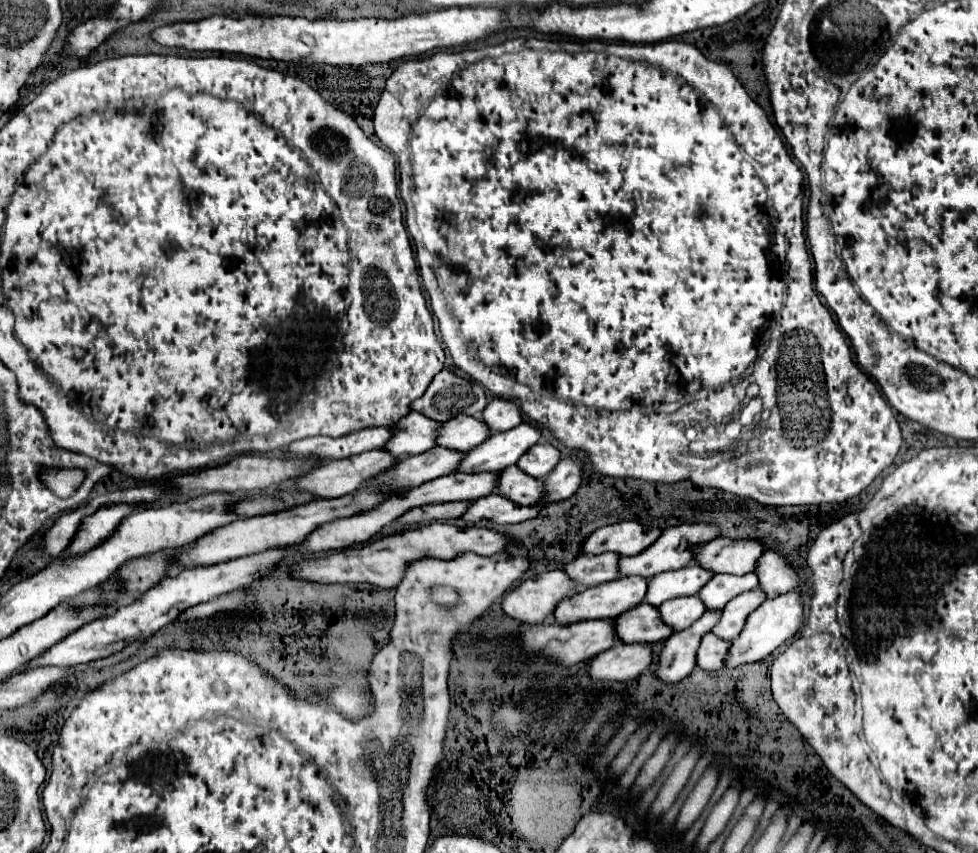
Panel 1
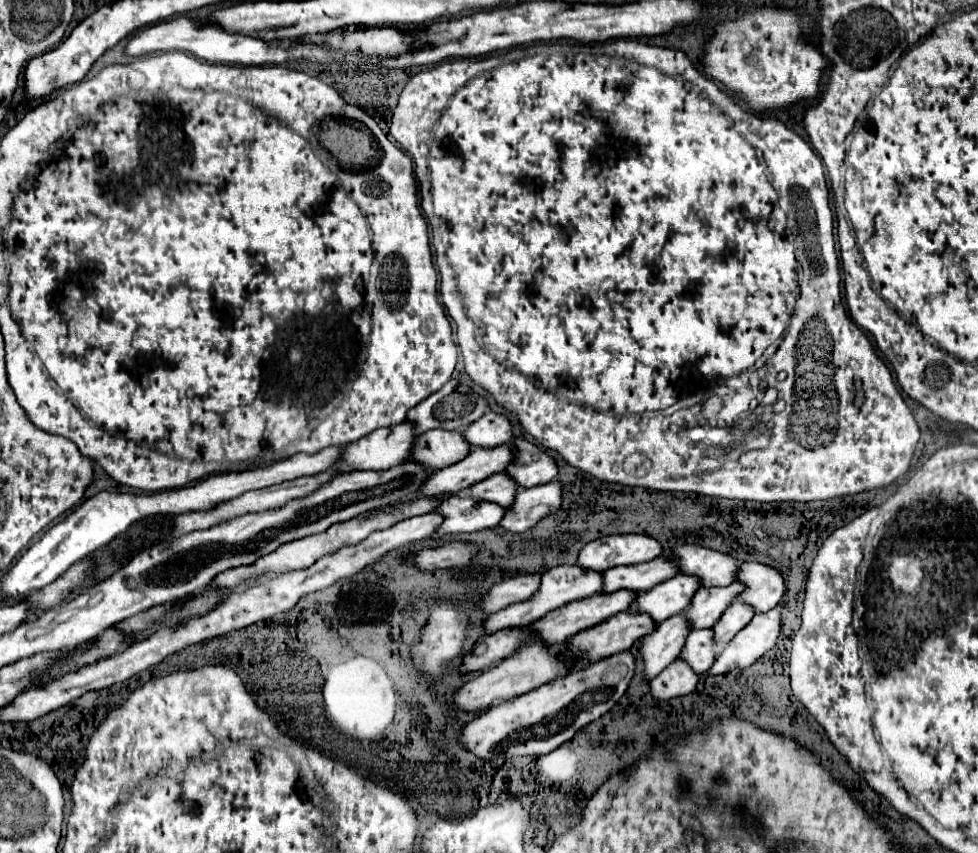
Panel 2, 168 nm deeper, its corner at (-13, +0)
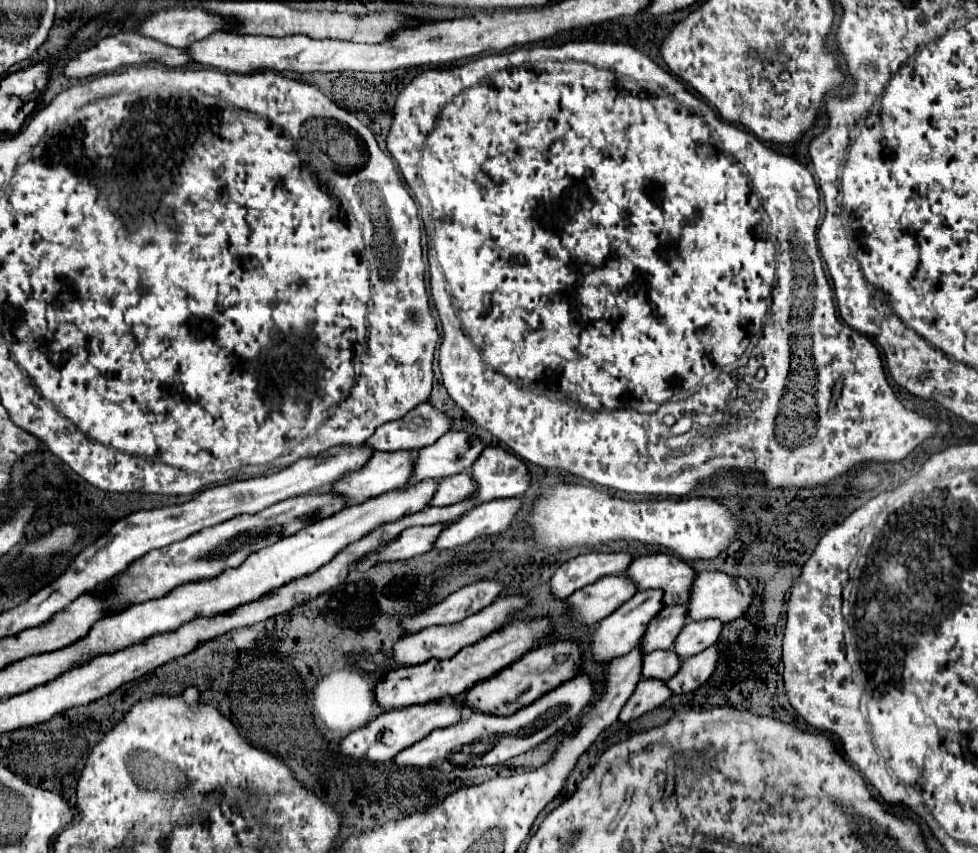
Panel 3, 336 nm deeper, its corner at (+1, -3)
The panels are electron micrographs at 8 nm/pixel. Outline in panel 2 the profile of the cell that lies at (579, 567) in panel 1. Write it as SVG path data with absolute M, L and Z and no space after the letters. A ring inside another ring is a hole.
M565 564L565 566L551 568L549 572L543 574L541 588L537 590L537 594L533 598L529 598L527 602L519 602L519 604L507 606L505 610L499 610L499 612L491 614L489 620L485 622L485 630L487 632L497 632L497 630L503 630L503 628L525 628L525 626L533 624L533 622L537 622L539 618L543 618L547 612L565 606L567 602L581 600L581 598L587 598L591 594L597 594L599 586L603 586L603 572L587 570L587 568L581 568L577 564L575 566L567 566Z

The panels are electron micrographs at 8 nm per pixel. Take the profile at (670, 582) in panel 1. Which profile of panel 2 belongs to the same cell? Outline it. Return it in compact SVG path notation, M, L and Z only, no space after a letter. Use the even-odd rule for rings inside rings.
M677 574L675 578L665 580L639 594L635 610L651 614L653 620L659 624L669 616L685 612L691 596L695 596L695 590L699 590L699 578Z

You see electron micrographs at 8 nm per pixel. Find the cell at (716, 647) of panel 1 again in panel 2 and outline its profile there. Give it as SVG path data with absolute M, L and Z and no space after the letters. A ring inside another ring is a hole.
M695 630L693 634L689 634L687 644L681 652L683 660L687 660L697 674L709 672L711 666L715 664L717 654L719 652L717 652L713 630Z

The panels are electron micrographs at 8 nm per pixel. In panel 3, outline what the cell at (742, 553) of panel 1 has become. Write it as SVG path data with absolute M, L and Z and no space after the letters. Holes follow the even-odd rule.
M649 555L633 559L623 571L639 591L661 589L663 605L685 605L693 583L693 569L675 555Z

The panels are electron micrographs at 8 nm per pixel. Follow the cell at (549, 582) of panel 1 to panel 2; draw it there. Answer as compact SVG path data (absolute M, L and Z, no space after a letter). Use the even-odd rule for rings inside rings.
M529 574L529 576L515 576L509 580L503 580L495 584L487 594L483 594L483 608L487 612L503 610L511 604L529 600L541 586L541 574Z

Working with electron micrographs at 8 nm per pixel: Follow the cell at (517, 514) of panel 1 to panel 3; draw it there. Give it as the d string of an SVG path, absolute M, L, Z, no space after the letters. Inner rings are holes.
M429 525L429 527L411 527L405 529L395 541L391 541L387 547L377 549L377 553L371 553L369 557L365 557L359 565L357 571L365 571L371 569L379 563L385 561L403 561L403 559L411 559L415 555L421 555L429 549L433 549L433 543L437 539L437 535L441 533L443 525Z

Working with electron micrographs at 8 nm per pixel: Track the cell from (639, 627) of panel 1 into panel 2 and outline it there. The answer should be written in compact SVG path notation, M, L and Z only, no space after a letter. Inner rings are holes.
M635 610L619 612L619 614L611 616L609 620L601 622L599 626L595 626L595 628L589 628L589 630L583 630L583 632L575 634L575 636L571 638L569 652L581 656L577 668L583 668L587 662L597 662L597 660L607 658L607 656L613 656L613 654L617 654L617 652L629 650L637 640L641 640L643 636L647 636L647 634L651 634L651 632L655 632L655 630L657 630L657 624L655 624L655 620L653 620L649 614L635 612Z

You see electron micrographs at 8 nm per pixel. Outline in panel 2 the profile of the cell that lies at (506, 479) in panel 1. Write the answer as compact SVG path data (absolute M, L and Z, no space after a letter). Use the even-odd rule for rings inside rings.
M505 472L501 474L493 474L483 482L477 482L471 486L471 496L475 498L483 498L489 502L497 502L505 508L511 506L511 502L515 502L515 494L517 494L519 486L515 486L513 478Z

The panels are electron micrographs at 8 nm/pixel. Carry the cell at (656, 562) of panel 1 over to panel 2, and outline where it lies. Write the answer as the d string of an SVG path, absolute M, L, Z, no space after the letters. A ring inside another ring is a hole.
M655 558L653 562L643 562L639 566L615 566L603 572L603 592L617 592L621 588L645 592L663 580L679 574L677 566L671 566L667 558Z

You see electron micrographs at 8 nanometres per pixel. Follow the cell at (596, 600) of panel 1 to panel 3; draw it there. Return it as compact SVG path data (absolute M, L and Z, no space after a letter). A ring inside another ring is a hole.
M537 619L537 621L515 621L507 625L505 629L485 637L483 641L469 645L461 649L451 659L431 659L427 663L415 665L415 667L399 667L391 669L389 673L381 675L375 683L375 697L383 711L391 709L403 709L411 705L423 705L425 701L439 701L441 697L459 697L465 693L471 685L489 679L493 673L499 673L501 669L515 663L523 653L527 653L533 643L537 643L543 635L549 633L549 619Z

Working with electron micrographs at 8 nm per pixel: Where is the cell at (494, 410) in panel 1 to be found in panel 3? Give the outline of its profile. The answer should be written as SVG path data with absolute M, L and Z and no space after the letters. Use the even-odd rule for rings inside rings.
M449 431L433 445L419 451L413 473L405 487L413 487L425 479L441 479L467 471L483 451L483 443L463 431Z

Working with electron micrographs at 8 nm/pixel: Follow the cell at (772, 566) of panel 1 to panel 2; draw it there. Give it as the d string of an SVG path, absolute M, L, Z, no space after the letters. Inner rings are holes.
M759 562L741 564L741 570L737 572L737 580L747 586L739 598L751 604L755 608L755 614L773 610L785 594L783 574L767 564L759 564Z

